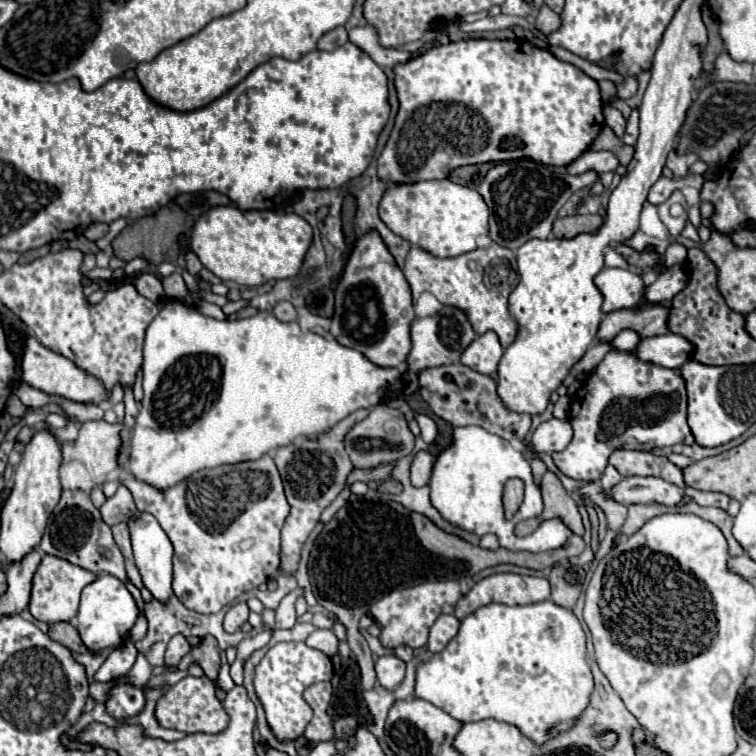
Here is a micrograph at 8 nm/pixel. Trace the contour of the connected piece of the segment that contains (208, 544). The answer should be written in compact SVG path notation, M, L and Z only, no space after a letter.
M270 455L260 461L192 473L164 491L134 479L128 467L122 469L118 479L130 489L136 507L152 513L170 537L174 545L172 589L184 607L206 615L218 613L238 595L256 589L278 573L280 529L290 509Z

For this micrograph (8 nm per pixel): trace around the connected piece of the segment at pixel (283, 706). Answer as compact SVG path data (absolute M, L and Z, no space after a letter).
M278 643L266 653L266 657L256 667L254 687L258 699L264 705L266 719L278 739L298 739L300 735L304 735L304 729L312 719L312 709L302 699L302 693L312 683L330 681L332 673L334 669L330 657L308 647L306 643Z

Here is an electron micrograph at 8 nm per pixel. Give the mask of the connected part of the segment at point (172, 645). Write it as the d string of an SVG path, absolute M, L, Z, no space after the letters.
M174 635L168 643L168 649L166 649L166 667L168 665L178 665L180 659L190 653L190 649L192 647L190 647L190 643L184 635Z

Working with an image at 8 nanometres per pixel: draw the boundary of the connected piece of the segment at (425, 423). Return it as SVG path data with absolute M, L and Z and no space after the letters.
M416 415L416 421L418 421L418 425L420 425L420 437L430 445L434 439L436 439L436 435L438 435L438 429L436 429L436 423L430 419L430 417L426 417L426 415Z

